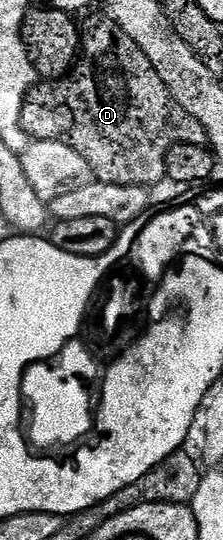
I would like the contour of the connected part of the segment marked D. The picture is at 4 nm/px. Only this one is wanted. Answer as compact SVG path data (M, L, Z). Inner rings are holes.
M110 17L96 20L87 31L85 28L81 32L78 62L74 64L70 74L65 75L62 79L39 82L31 88L24 100L21 125L27 135L33 140L58 139L60 142L71 146L72 149L80 153L80 156L84 157L84 160L88 161L88 165L91 166L92 173L97 182L132 185L133 187L153 188L155 186L154 183L163 182L166 173L166 154L168 153L168 149L172 149L174 143L187 143L188 145L200 145L201 147L207 146L205 129L203 125L200 125L200 121L196 121L196 118L189 116L176 103L172 97L172 93L165 87L159 74L153 69L152 62L141 51L140 46L136 45L136 42L132 41L132 37L128 37L128 34L124 33L124 29Z

